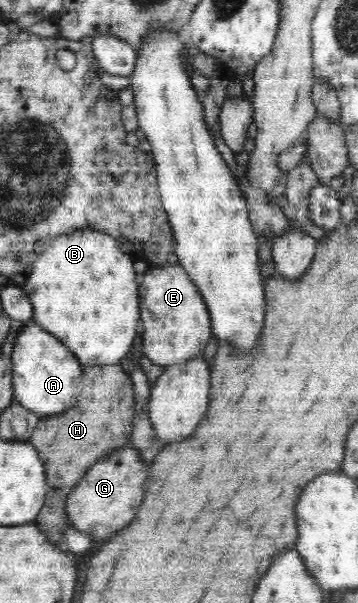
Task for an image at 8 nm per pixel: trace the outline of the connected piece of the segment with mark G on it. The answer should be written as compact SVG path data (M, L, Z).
M132 445L124 447L124 451L116 451L100 459L88 469L72 493L67 491L65 513L68 513L68 521L92 539L114 537L114 531L126 527L132 521L132 515L136 515L136 507L140 507L140 495L144 495L144 491L140 491L140 483L144 483L148 469Z

